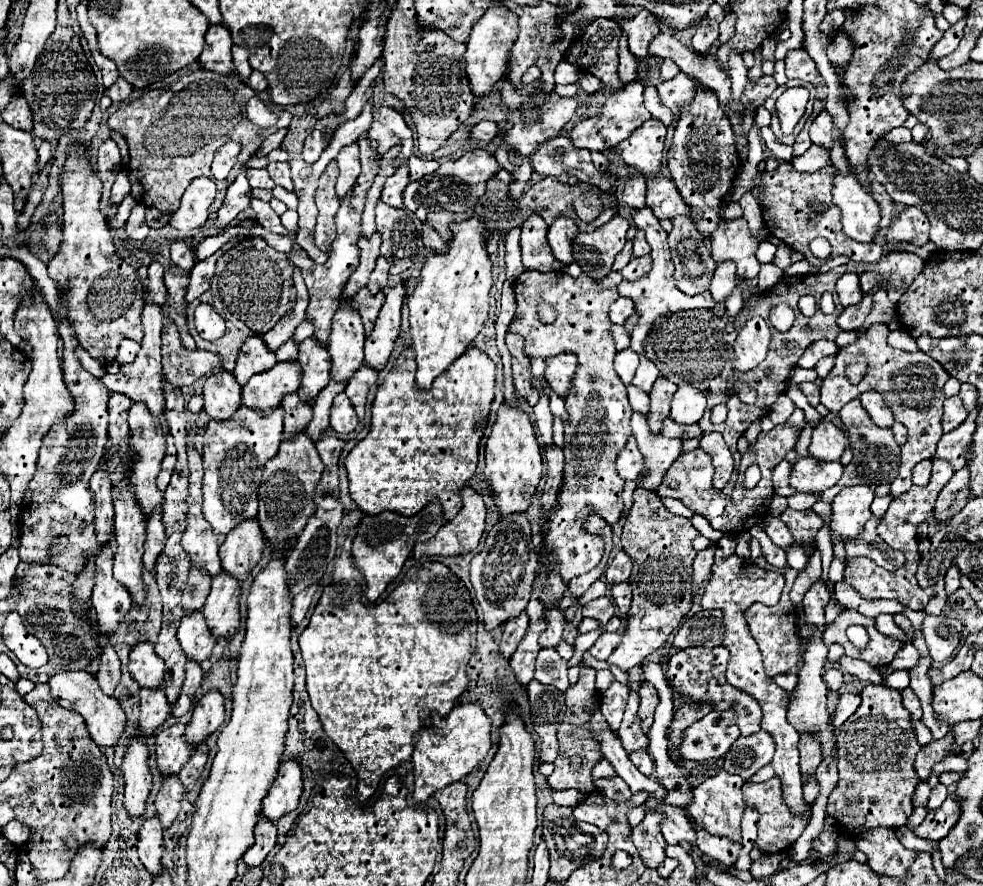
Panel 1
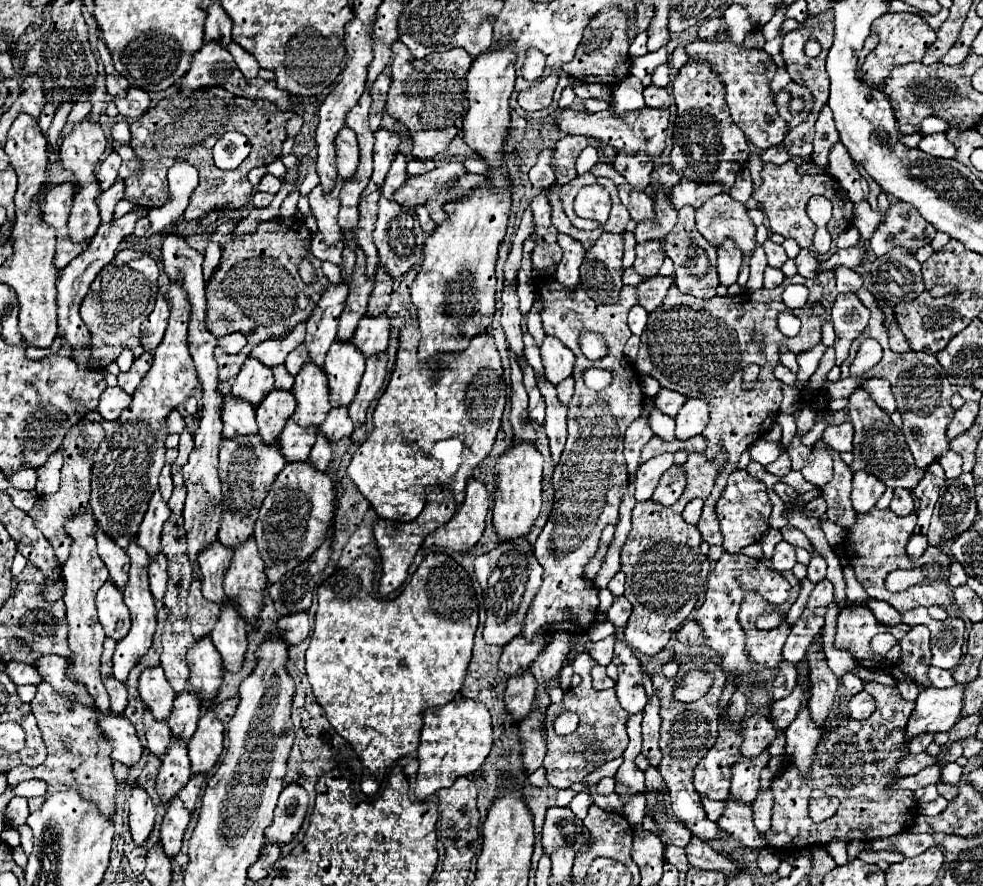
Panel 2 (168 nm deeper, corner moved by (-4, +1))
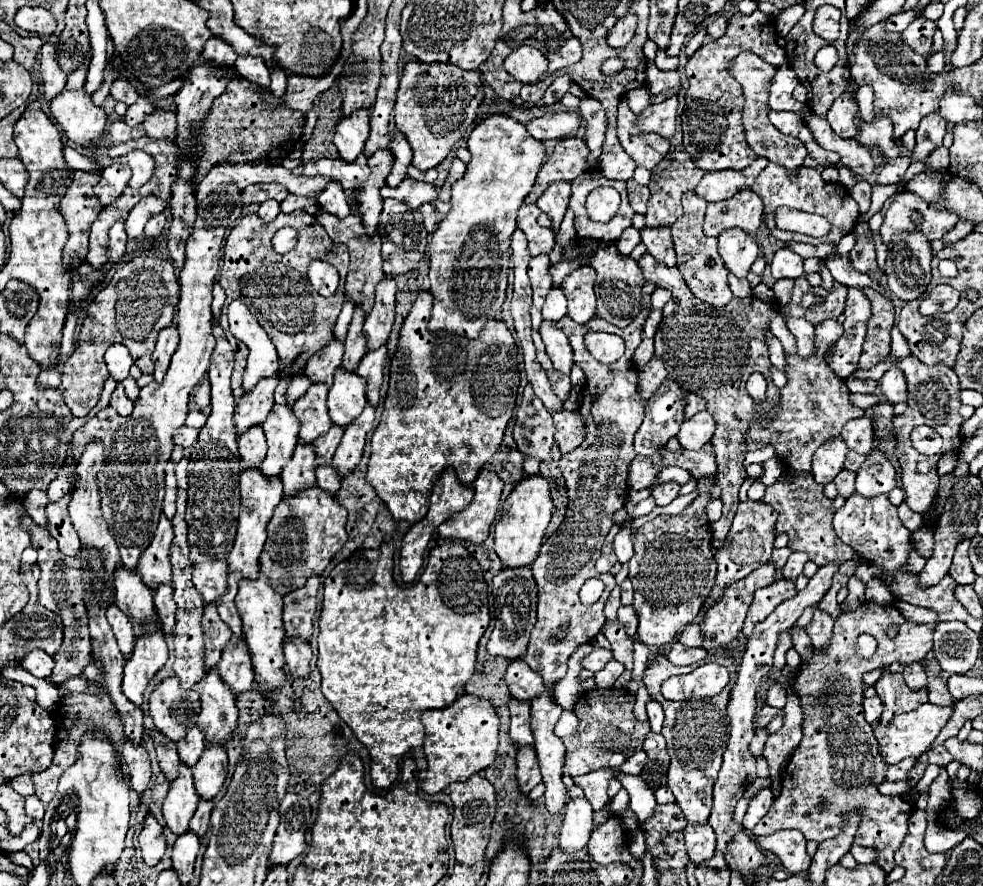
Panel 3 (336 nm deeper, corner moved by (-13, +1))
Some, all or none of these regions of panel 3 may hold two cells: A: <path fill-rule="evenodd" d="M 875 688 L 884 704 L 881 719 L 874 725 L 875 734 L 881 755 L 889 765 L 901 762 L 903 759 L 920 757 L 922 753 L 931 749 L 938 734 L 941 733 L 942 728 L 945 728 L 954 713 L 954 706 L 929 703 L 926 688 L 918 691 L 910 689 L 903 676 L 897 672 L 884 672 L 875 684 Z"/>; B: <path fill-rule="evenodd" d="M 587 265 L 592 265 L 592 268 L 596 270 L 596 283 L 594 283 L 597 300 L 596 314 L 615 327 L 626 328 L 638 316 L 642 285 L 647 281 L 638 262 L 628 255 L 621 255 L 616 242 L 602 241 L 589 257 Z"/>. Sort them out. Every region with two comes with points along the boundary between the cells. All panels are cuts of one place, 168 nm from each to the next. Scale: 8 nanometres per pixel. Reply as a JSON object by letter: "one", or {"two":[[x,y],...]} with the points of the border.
{"A":{"two":[[927,702],[908,712],[898,714],[887,724],[877,724]]},"B":"one"}

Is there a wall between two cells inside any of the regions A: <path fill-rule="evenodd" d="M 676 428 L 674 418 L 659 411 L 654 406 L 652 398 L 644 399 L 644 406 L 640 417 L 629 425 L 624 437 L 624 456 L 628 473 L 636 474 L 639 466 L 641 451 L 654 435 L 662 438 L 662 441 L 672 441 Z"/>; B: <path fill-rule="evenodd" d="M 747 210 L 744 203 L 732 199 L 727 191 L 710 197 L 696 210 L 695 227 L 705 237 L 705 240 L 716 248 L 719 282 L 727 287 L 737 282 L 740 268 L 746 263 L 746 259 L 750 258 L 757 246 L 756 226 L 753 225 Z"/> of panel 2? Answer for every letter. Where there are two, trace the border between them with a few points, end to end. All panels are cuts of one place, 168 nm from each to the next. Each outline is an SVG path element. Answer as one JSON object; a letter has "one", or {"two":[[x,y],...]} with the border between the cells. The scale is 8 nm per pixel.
{"A":{"two":[[644,406],[650,409],[648,425],[654,434]]},"B":{"two":[[715,247],[730,239],[743,253],[745,259]]}}

